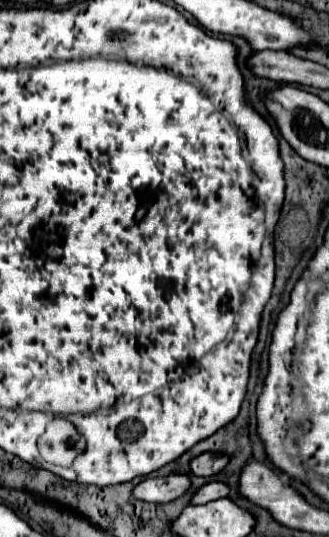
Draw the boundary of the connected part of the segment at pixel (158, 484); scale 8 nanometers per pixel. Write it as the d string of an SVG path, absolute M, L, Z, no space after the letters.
M167 475L167 477L149 477L135 485L133 497L151 503L169 503L183 495L189 487L187 475Z

